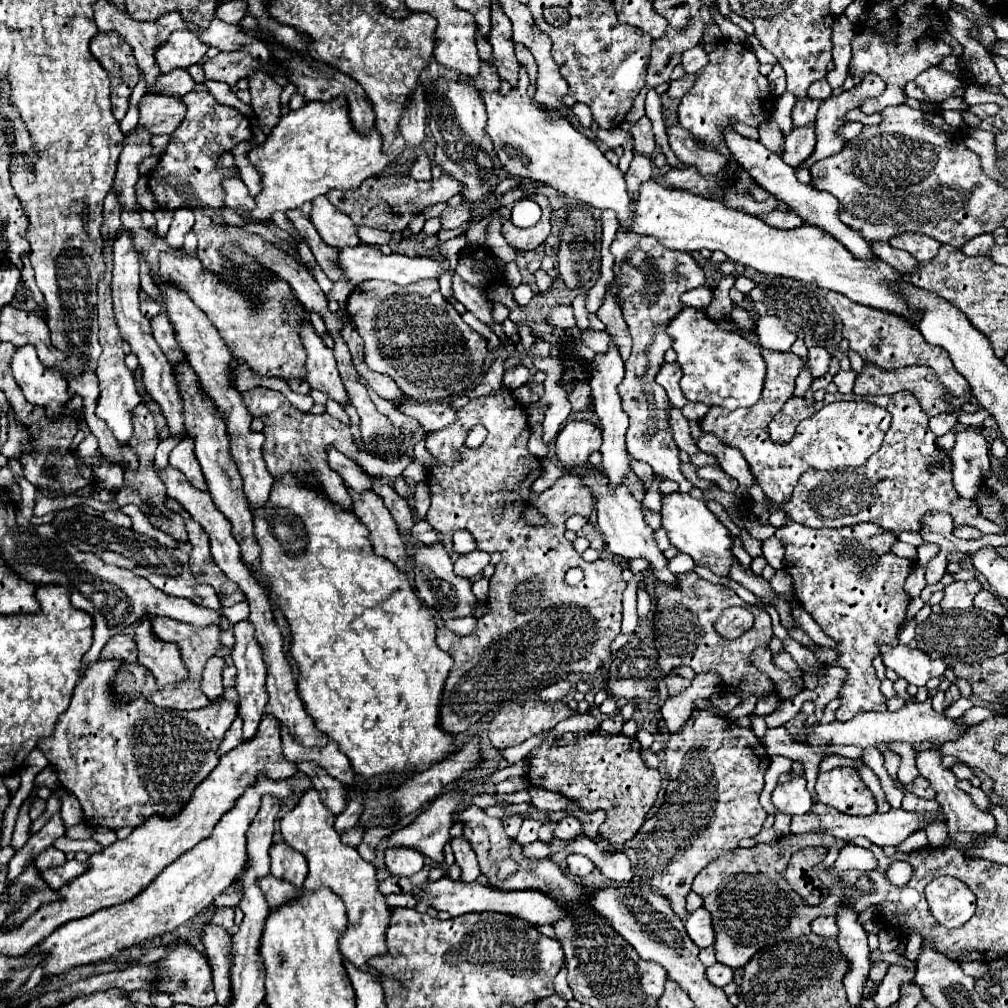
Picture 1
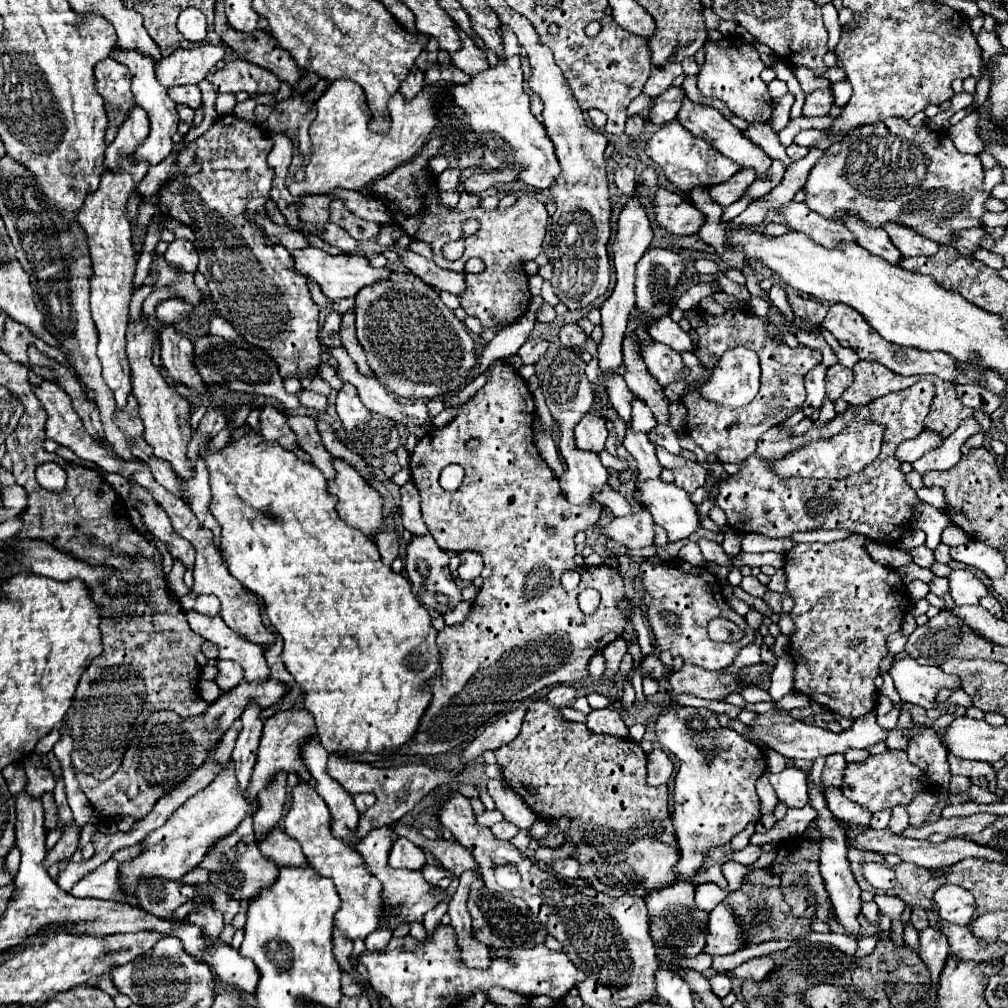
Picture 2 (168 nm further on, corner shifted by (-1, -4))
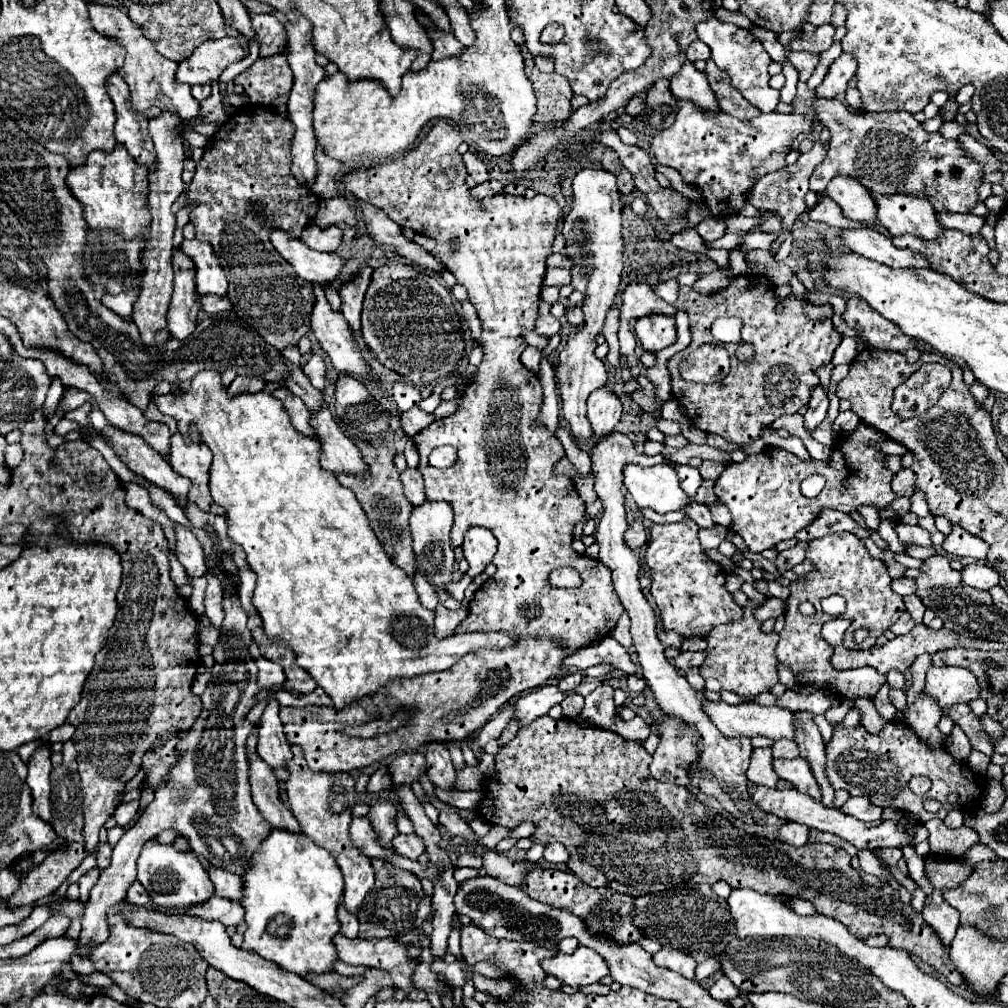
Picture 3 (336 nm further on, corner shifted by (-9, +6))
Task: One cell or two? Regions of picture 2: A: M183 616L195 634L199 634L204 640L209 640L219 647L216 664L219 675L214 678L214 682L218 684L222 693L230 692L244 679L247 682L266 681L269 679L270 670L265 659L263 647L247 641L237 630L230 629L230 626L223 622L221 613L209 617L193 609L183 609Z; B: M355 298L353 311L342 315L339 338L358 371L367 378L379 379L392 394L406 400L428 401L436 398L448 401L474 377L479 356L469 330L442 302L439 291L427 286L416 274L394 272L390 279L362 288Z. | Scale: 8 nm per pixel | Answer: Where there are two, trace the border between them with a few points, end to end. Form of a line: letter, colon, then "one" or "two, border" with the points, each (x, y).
A: two, border (218, 659), (231, 659), (235, 661), (242, 668), (244, 678)
B: two, border (353, 310), (357, 340), (363, 349), (367, 364), (377, 378)

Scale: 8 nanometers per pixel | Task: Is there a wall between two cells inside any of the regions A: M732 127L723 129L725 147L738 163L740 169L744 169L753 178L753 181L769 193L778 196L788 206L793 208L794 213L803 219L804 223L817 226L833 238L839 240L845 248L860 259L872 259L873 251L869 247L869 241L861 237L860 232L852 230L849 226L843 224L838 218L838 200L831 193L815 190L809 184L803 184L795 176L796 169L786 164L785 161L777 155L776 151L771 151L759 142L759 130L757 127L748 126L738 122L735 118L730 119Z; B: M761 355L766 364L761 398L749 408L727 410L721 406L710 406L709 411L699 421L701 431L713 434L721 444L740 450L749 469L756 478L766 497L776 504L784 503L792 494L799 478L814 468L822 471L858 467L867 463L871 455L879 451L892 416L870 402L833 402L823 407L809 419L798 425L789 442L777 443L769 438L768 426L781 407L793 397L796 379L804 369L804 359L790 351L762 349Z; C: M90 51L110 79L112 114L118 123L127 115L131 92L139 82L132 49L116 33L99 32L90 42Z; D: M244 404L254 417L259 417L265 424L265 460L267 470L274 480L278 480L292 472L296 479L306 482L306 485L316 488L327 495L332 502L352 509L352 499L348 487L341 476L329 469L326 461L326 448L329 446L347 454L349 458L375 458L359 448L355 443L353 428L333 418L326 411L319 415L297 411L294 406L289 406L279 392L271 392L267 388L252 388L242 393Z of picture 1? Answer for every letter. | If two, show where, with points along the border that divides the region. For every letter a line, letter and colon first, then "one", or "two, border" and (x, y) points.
A: two, border (731, 128), (746, 137), (757, 140)
B: one
C: one
D: one

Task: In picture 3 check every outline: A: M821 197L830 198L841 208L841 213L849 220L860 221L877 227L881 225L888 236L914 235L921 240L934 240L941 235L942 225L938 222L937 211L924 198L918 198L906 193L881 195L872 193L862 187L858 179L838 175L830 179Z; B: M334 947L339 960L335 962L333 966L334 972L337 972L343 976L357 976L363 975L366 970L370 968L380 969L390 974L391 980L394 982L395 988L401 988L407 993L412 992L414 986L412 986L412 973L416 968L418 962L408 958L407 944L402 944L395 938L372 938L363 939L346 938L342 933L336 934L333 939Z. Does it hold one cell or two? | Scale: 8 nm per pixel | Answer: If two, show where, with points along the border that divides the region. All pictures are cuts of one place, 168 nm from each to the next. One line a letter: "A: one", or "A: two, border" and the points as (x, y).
A: two, border (870, 192), (869, 194), (876, 208), (874, 215), (879, 224)
B: two, border (339, 959), (353, 965), (368, 965), (370, 967)

